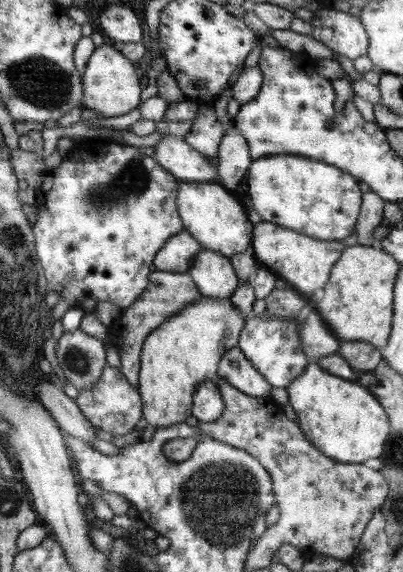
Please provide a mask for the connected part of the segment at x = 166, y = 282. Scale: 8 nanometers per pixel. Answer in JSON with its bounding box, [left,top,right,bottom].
[107,270,200,385]

